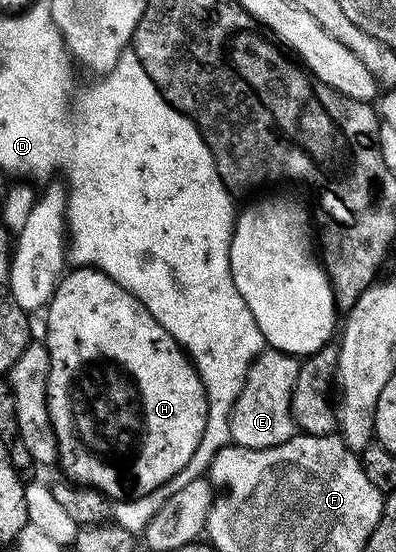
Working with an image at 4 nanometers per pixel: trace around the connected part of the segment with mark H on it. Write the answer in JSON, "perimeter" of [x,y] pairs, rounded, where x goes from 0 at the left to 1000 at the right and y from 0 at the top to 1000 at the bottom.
{"perimeter":[[[194,482],[187,493],[167,491],[144,509],[144,524],[119,553],[114,572],[114,611],[109,621],[129,649],[129,670],[119,678],[119,743],[129,750],[129,772],[144,795],[144,830],[149,848],[187,877],[240,884],[278,902],[343,902],[369,899],[396,882],[442,866],[457,851],[482,837],[503,801],[513,793],[513,779],[523,772],[523,714],[513,692],[497,676],[497,663],[477,650],[477,639],[442,620],[402,583],[333,536],[301,511],[290,511],[270,495],[247,486]]]}

